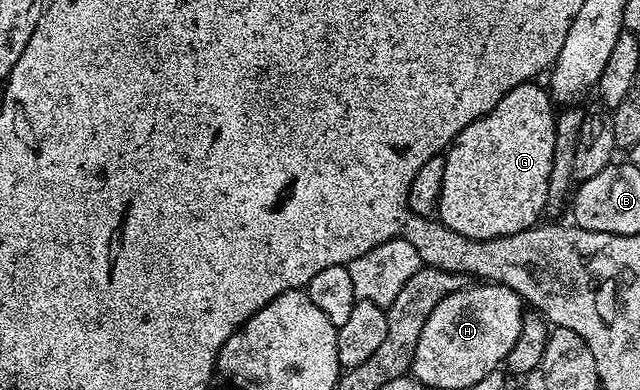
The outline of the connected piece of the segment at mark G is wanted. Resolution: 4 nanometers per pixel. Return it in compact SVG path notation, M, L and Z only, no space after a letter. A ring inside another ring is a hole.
M531 81L511 88L491 112L467 124L453 139L444 155L443 188L436 213L441 225L451 232L473 242L486 242L538 225L540 218L537 217L542 217L547 200L547 176L551 176L551 156L557 139L557 114L550 91L544 85L537 85L541 84Z

